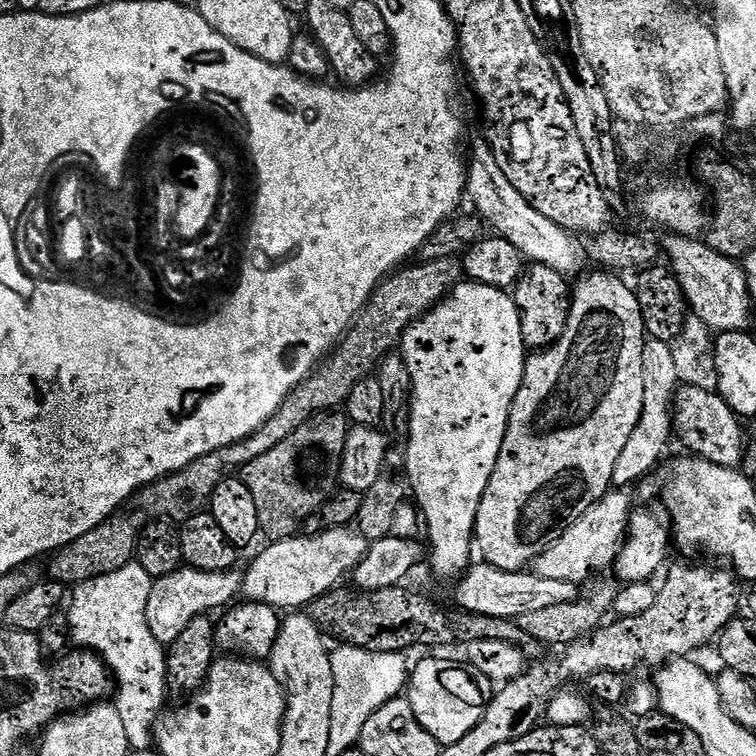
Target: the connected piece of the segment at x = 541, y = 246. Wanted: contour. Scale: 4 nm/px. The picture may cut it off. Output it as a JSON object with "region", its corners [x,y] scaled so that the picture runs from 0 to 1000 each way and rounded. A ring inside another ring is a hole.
{"region":[[[634,184],[628,188],[624,201],[622,196],[615,231],[615,255],[620,267],[623,265],[627,270],[626,276],[649,303],[653,302],[651,304],[657,311],[680,324],[697,345],[728,352],[747,368],[758,368],[757,365],[765,361],[769,364],[776,356],[776,347],[780,347],[776,324],[761,308],[741,300],[701,272],[700,265],[685,255],[676,245],[675,235],[671,235],[659,220],[644,184]]]}

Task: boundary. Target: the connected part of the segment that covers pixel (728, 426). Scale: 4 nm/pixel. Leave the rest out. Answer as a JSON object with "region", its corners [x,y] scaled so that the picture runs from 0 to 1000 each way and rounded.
{"region":[[[901,512],[892,533],[892,571],[905,581],[925,607],[938,608],[950,616],[978,620],[984,612],[987,586],[984,587],[984,566],[980,552],[952,525],[951,517],[940,519],[913,512]]]}

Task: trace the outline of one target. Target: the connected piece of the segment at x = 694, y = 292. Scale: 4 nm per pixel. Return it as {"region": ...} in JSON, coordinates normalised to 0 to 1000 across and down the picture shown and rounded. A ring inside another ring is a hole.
{"region":[[[884,310],[876,317],[882,348],[897,368],[910,396],[914,417],[922,418],[943,440],[989,439],[995,429],[997,388],[989,377],[989,365],[975,345],[950,336],[930,316]]]}

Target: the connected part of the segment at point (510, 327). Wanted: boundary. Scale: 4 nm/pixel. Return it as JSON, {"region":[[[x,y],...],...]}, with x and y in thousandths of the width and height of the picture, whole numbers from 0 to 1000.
{"region":[[[610,373],[587,393],[585,401],[578,402],[569,413],[561,414],[554,423],[549,423],[534,438],[532,451],[532,470],[537,484],[542,484],[542,500],[545,501],[545,542],[540,553],[540,581],[537,583],[537,623],[544,655],[554,671],[554,680],[560,692],[566,692],[566,709],[571,713],[571,730],[569,725],[569,741],[571,735],[571,751],[582,762],[607,763],[619,755],[626,745],[627,705],[630,687],[632,685],[632,669],[638,653],[643,653],[643,643],[656,620],[659,601],[664,595],[664,585],[669,579],[669,563],[675,553],[675,542],[680,526],[688,515],[688,507],[693,499],[693,479],[696,475],[696,456],[690,447],[690,426],[688,411],[683,407],[683,398],[668,382],[626,373]]]}

